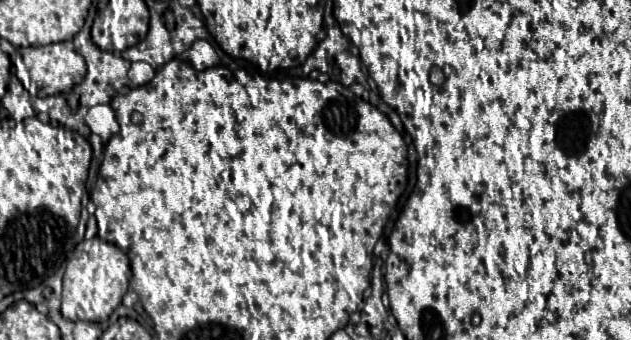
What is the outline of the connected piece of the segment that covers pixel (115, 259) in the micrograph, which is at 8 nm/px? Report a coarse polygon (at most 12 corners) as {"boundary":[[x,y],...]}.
{"boundary":[[101,238],[77,244],[61,314],[105,322],[129,288],[127,254]]}

